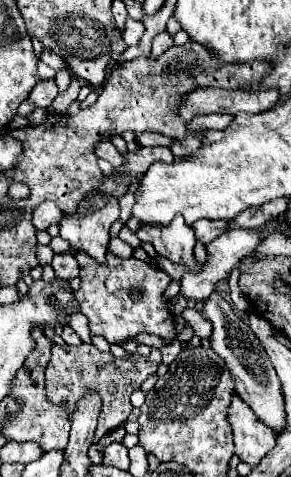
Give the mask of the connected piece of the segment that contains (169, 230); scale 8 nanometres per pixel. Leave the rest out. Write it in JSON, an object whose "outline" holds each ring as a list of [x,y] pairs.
{"outline":[[[181,216],[173,218],[169,226],[143,226],[137,234],[143,242],[151,242],[155,252],[175,264],[181,264],[187,272],[197,274],[203,264],[195,260],[195,232],[185,224]]]}

